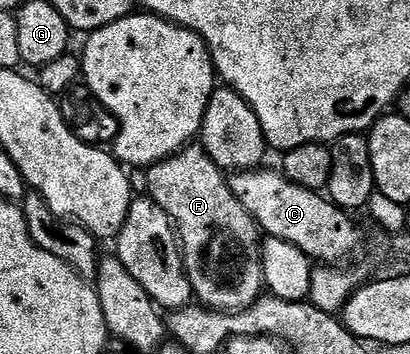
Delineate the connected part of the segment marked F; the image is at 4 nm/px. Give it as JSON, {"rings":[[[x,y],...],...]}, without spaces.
{"rings":[[[190,145],[185,150],[155,163],[145,171],[147,177],[148,198],[169,214],[177,232],[181,248],[181,260],[185,266],[185,275],[193,287],[193,294],[200,306],[211,311],[236,313],[246,311],[261,298],[265,287],[263,265],[261,264],[261,247],[263,232],[257,223],[239,205],[235,193],[229,187],[226,172],[217,167],[200,145]]]}

